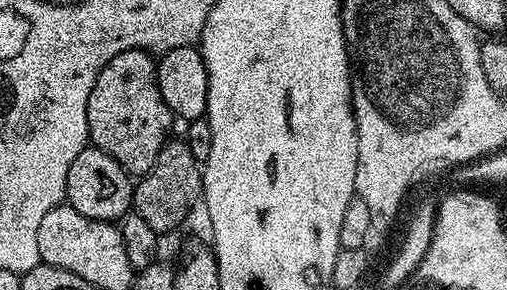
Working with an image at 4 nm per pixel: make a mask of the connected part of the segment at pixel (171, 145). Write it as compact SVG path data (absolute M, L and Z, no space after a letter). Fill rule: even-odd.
M184 140L166 142L151 169L136 179L132 209L158 236L165 236L177 226L183 225L185 218L192 212L193 205L202 201L202 173L202 163L191 156L191 148L187 148Z

